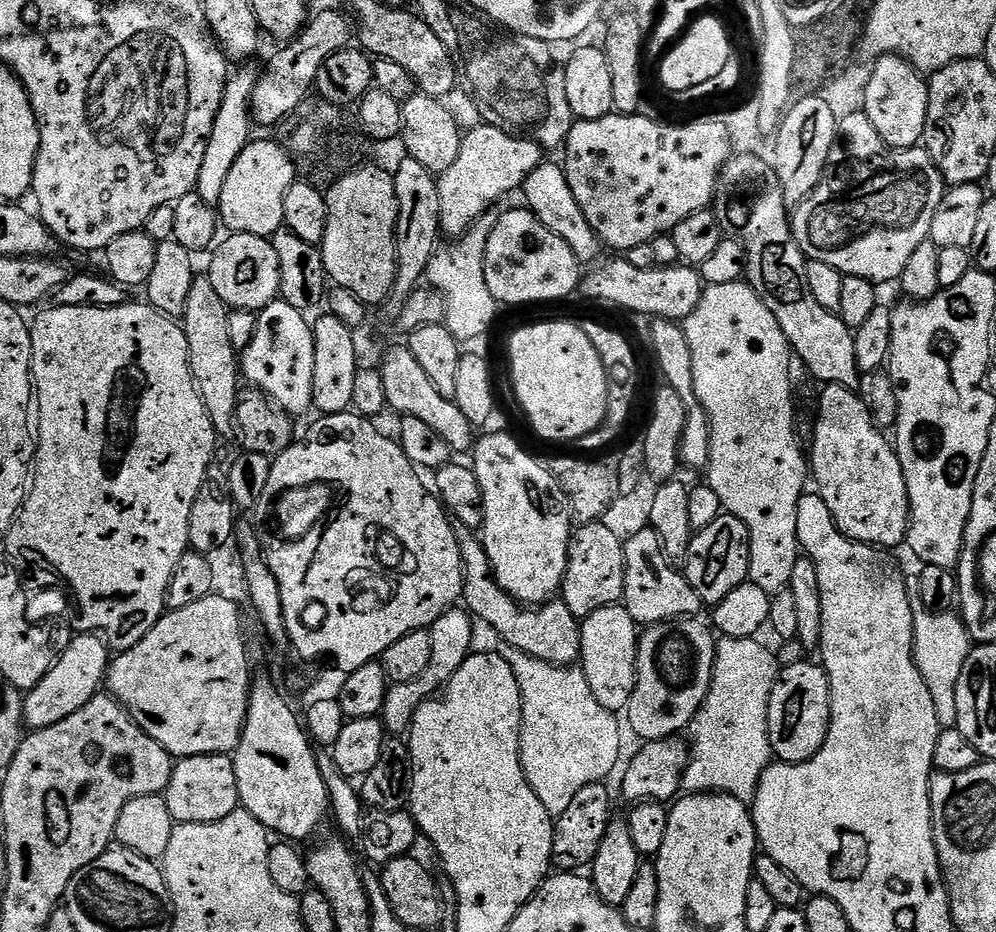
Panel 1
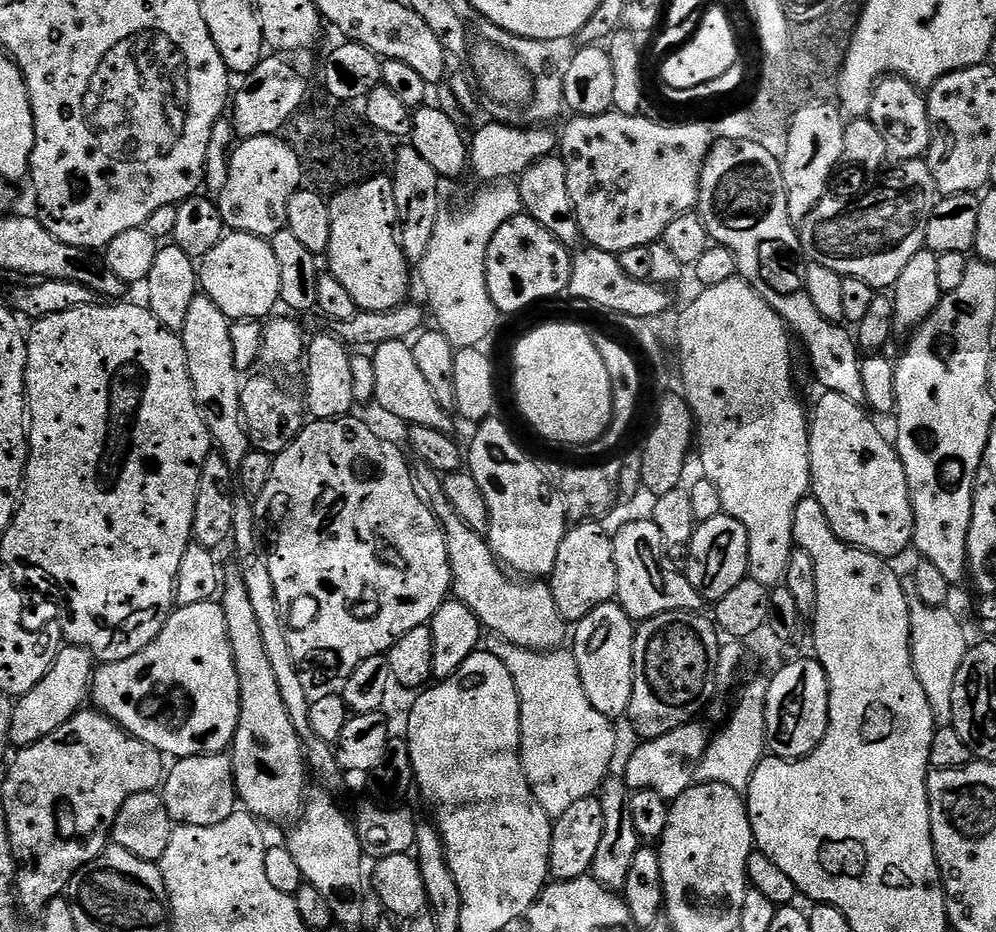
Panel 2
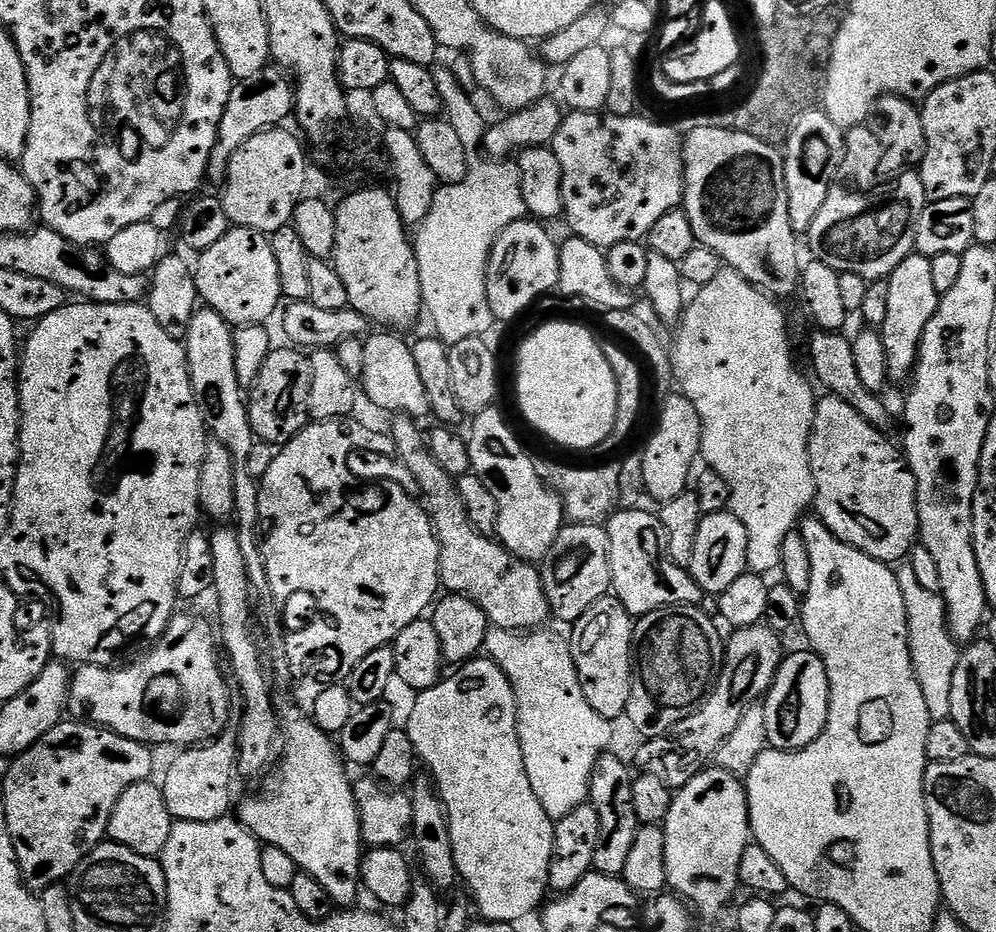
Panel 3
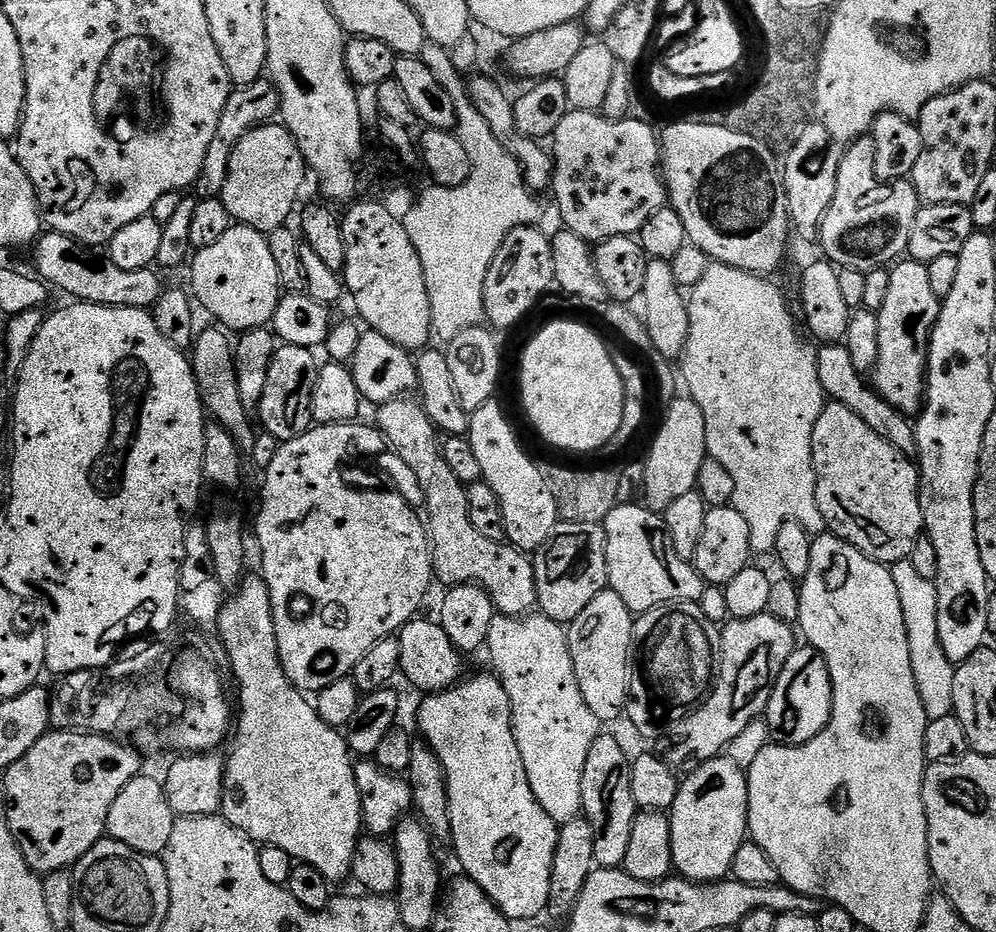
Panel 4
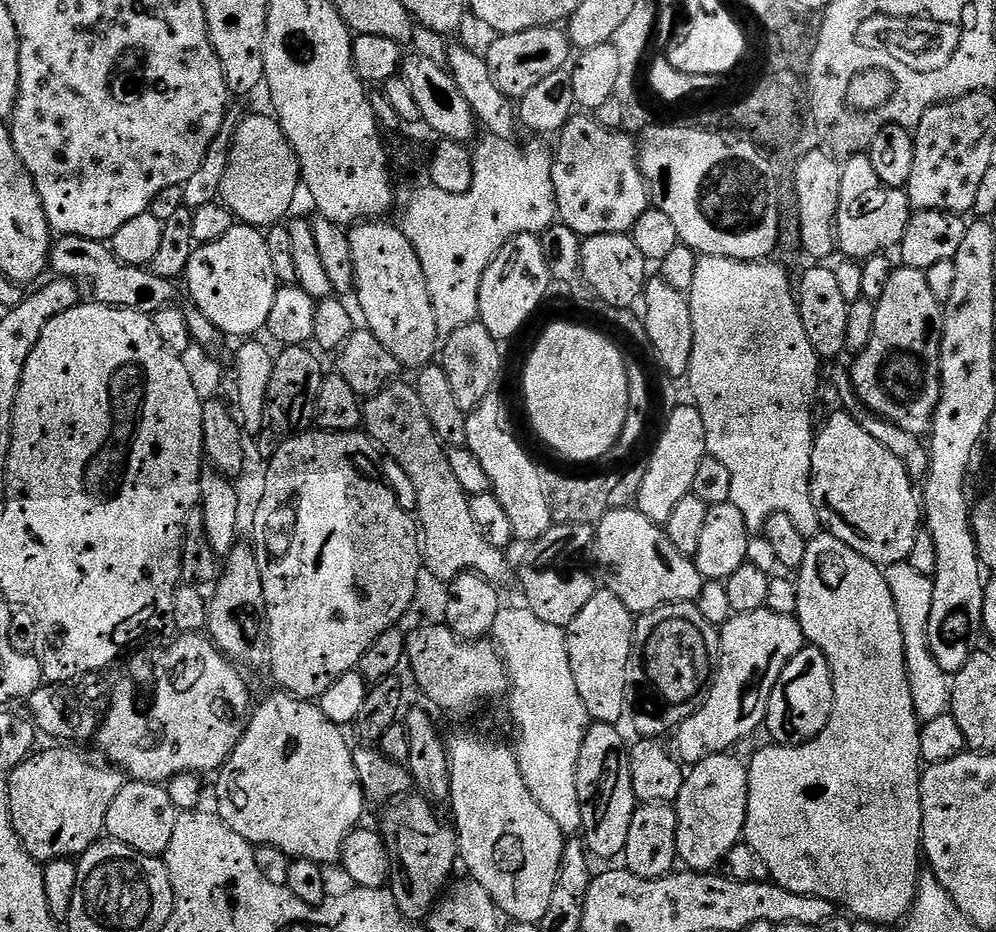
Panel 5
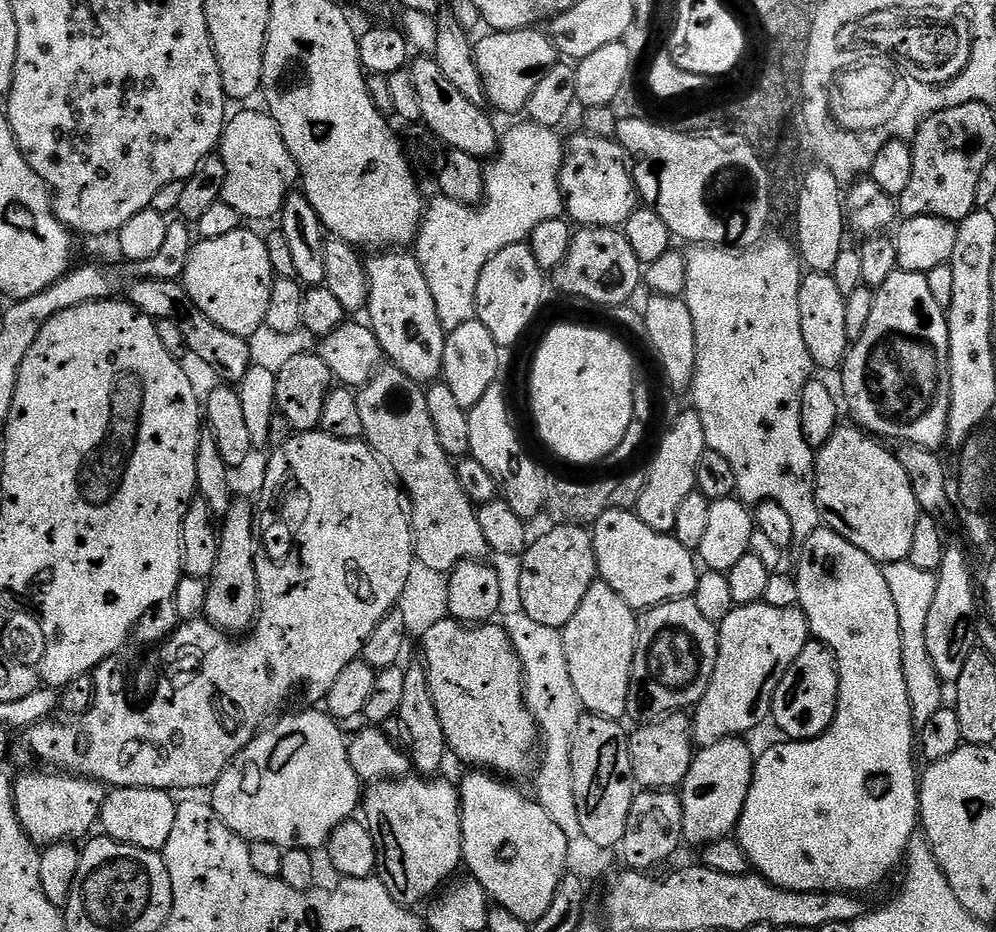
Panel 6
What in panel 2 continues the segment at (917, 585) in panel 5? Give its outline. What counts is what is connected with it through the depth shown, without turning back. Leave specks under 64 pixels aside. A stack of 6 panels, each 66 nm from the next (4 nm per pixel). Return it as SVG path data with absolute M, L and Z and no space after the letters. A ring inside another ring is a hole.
M909 599L910 626L912 627L912 665L922 690L926 693L926 702L930 702L930 714L934 714L937 728L951 728L954 714L954 682L958 679L958 670L962 658L966 658L970 639L964 633L960 620L951 612L951 607L935 608L922 600Z

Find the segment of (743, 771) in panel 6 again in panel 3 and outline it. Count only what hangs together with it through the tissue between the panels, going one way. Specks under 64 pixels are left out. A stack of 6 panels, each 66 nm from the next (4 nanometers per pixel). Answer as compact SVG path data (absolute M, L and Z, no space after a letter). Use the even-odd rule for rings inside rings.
M705 767L694 778L690 778L686 786L675 789L670 814L666 814L662 827L665 834L667 887L687 901L697 913L700 911L709 912L712 916L718 915L735 898L736 888L741 887L742 854L746 854L746 846L750 843L745 781L737 773L728 772L725 768Z

